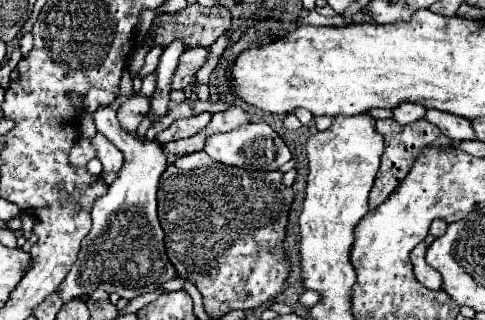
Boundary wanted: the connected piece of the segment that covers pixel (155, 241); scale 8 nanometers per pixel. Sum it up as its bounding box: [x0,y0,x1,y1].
[57,97,175,301]

